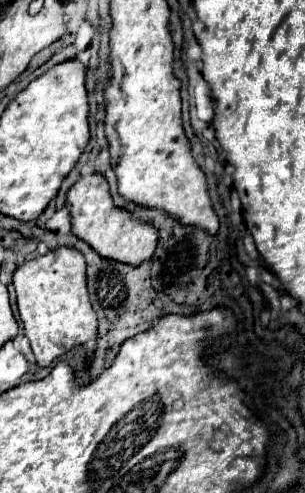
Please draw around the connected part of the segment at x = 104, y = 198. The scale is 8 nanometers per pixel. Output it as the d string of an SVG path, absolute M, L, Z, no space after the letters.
M92 173L76 181L74 187L68 191L66 203L70 205L72 233L78 239L86 241L100 257L126 263L126 265L134 265L134 267L138 267L142 261L152 257L156 249L156 229L142 225L128 211L118 209L110 197L108 183L102 175Z

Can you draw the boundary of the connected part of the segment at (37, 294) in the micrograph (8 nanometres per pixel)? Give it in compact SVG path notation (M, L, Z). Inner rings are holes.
M58 247L34 261L24 261L24 265L20 265L14 273L14 289L18 315L24 323L24 335L28 337L40 367L48 367L56 357L78 345L86 351L86 365L92 363L96 353L98 317L88 297L86 261L80 251L72 247Z

